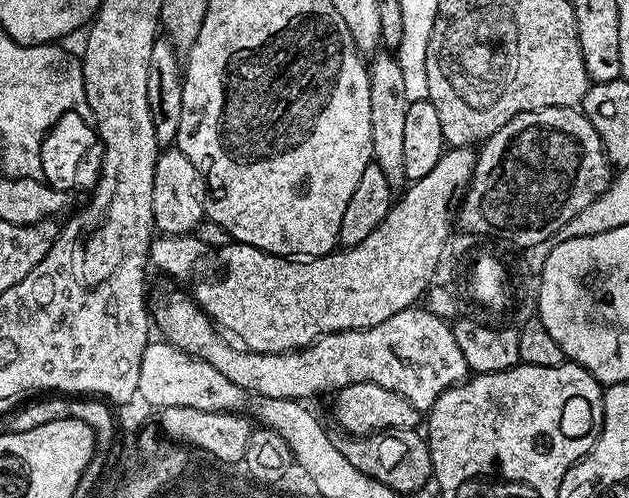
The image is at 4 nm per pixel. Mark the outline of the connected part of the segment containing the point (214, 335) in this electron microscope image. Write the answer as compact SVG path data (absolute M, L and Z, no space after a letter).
M179 289L161 290L156 297L154 294L149 313L153 318L154 328L163 332L160 333L162 340L217 367L217 371L221 371L225 379L233 379L237 387L247 390L248 394L261 397L303 401L308 399L307 397L317 396L318 393L330 394L332 391L344 389L353 383L377 383L389 391L397 391L397 395L405 395L405 399L409 399L409 403L413 403L413 407L420 411L429 411L446 389L451 389L460 381L466 381L469 376L465 355L461 355L457 339L453 339L451 325L444 318L433 315L426 307L397 311L397 315L389 315L389 319L385 319L385 323L377 323L377 327L330 333L317 338L313 344L303 349L292 349L289 353L253 353L236 347L220 332L190 292L182 293Z

